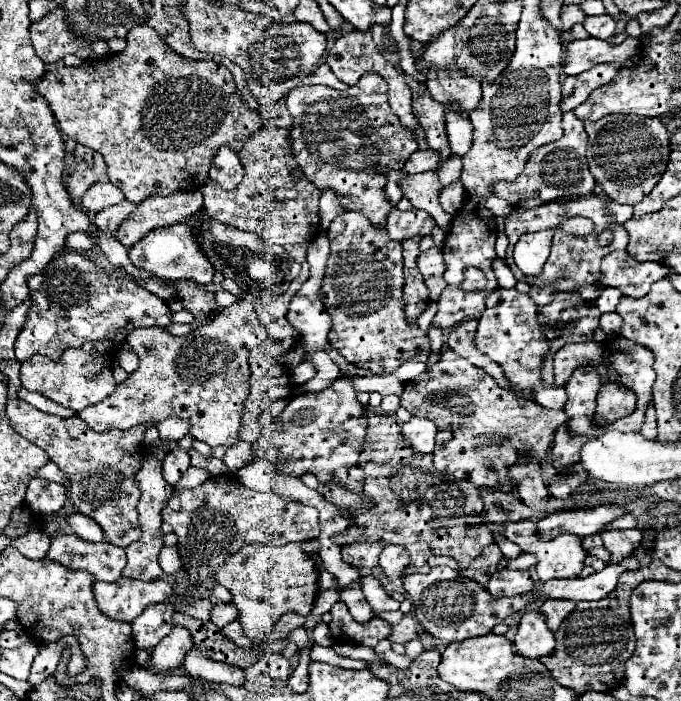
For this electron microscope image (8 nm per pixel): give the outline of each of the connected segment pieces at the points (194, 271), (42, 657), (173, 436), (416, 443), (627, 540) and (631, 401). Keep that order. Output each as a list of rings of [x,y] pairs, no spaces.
[[[191,217],[185,223],[175,223],[171,227],[163,227],[163,229],[151,231],[147,237],[143,237],[141,241],[137,241],[129,249],[131,263],[137,269],[149,271],[155,277],[165,279],[165,281],[193,279],[197,283],[211,283],[211,279],[213,279],[213,267],[209,265],[209,261],[205,259],[205,255],[201,253],[197,241],[195,241],[195,235],[193,235],[195,227],[199,227],[199,219]]]
[[[65,637],[57,643],[51,643],[51,645],[43,645],[41,651],[37,653],[35,661],[33,661],[33,667],[31,667],[31,675],[29,675],[29,685],[37,685],[41,681],[45,681],[49,675],[55,673],[57,669],[57,663],[59,663],[59,657],[61,657],[61,651],[65,647],[75,647],[79,645],[75,637]]]
[[[167,417],[165,421],[157,423],[157,429],[161,439],[179,441],[185,433],[189,433],[189,421],[185,421],[183,417]]]
[[[411,417],[407,423],[403,423],[401,433],[409,441],[413,451],[417,451],[417,453],[433,453],[433,449],[435,449],[435,433],[437,433],[437,427],[435,427],[433,421],[421,419],[421,417]]]
[[[605,529],[601,533],[603,545],[611,551],[611,561],[621,561],[627,557],[641,541],[639,529]]]
[[[605,383],[601,387],[601,393],[597,395],[597,413],[595,419],[605,425],[613,423],[619,417],[625,417],[633,411],[635,407],[635,395],[615,383]]]

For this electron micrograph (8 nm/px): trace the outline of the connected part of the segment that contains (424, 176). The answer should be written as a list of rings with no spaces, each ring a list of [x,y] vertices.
[[[425,171],[425,173],[417,173],[417,175],[407,175],[401,177],[399,181],[403,195],[411,201],[411,205],[417,205],[417,209],[427,211],[431,217],[435,217],[437,225],[445,231],[451,223],[451,217],[441,209],[439,205],[439,179],[435,171]]]

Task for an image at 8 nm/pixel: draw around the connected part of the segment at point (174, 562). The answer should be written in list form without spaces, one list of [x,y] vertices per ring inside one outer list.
[[[163,547],[161,553],[159,553],[159,565],[165,573],[169,575],[175,575],[183,569],[183,565],[179,563],[179,553],[177,553],[177,547]]]

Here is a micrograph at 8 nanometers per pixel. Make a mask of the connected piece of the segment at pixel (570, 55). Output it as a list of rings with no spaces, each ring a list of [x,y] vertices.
[[[593,37],[583,41],[571,41],[565,49],[563,71],[567,75],[577,75],[597,63],[625,63],[633,53],[637,53],[639,45],[641,41],[635,37],[627,37],[619,45]]]

